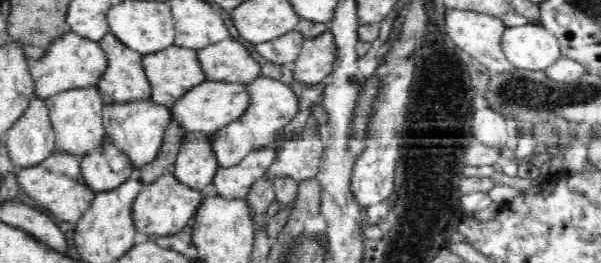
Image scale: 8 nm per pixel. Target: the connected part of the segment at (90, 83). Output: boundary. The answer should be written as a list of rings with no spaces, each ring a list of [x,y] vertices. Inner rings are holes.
[[[70,31],[56,37],[43,56],[31,64],[36,98],[45,100],[61,91],[78,87],[96,87],[107,67],[107,55],[99,42],[92,41]]]

